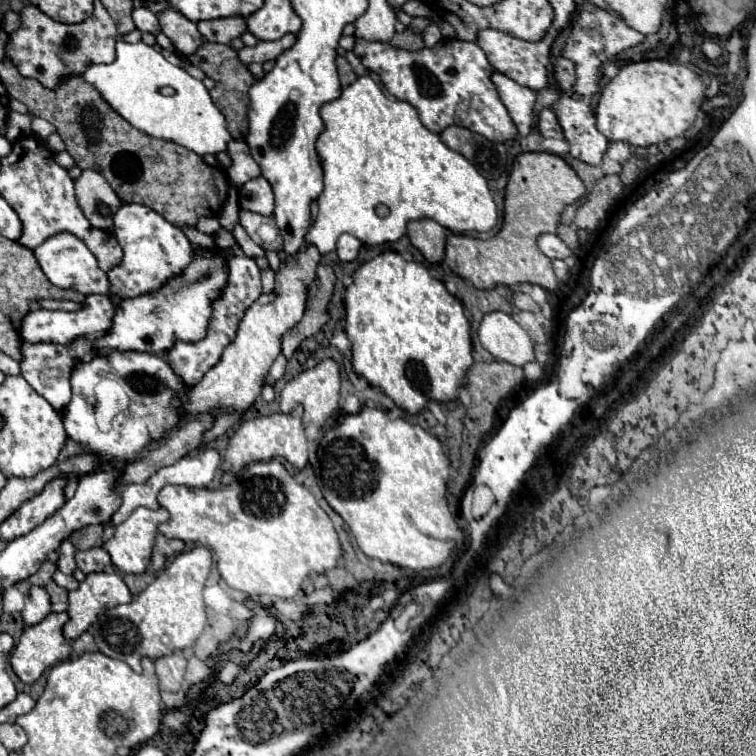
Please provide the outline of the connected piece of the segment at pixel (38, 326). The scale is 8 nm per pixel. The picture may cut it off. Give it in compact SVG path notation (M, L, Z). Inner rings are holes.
M87 295L85 303L77 311L49 311L49 309L37 309L29 311L21 321L21 337L31 343L39 341L53 341L53 343L69 343L75 337L99 337L103 335L113 319L115 305L109 299L109 295Z

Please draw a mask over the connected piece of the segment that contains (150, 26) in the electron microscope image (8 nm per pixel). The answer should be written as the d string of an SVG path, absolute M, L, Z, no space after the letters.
M141 7L141 9L133 9L133 21L135 21L135 27L139 31L149 31L153 35L157 35L161 29L159 29L159 21L157 21L157 15L153 11L149 11L147 7Z

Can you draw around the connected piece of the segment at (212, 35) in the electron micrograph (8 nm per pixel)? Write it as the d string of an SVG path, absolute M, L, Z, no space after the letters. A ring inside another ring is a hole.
M227 17L227 19L209 19L197 23L199 33L205 41L211 43L231 43L231 39L241 37L247 31L247 23L243 17Z

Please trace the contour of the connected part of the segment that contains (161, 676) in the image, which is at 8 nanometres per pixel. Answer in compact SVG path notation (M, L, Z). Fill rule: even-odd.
M175 651L167 657L155 659L155 675L159 679L159 689L177 691L181 687L185 667L187 667L187 661L183 657L183 651Z

